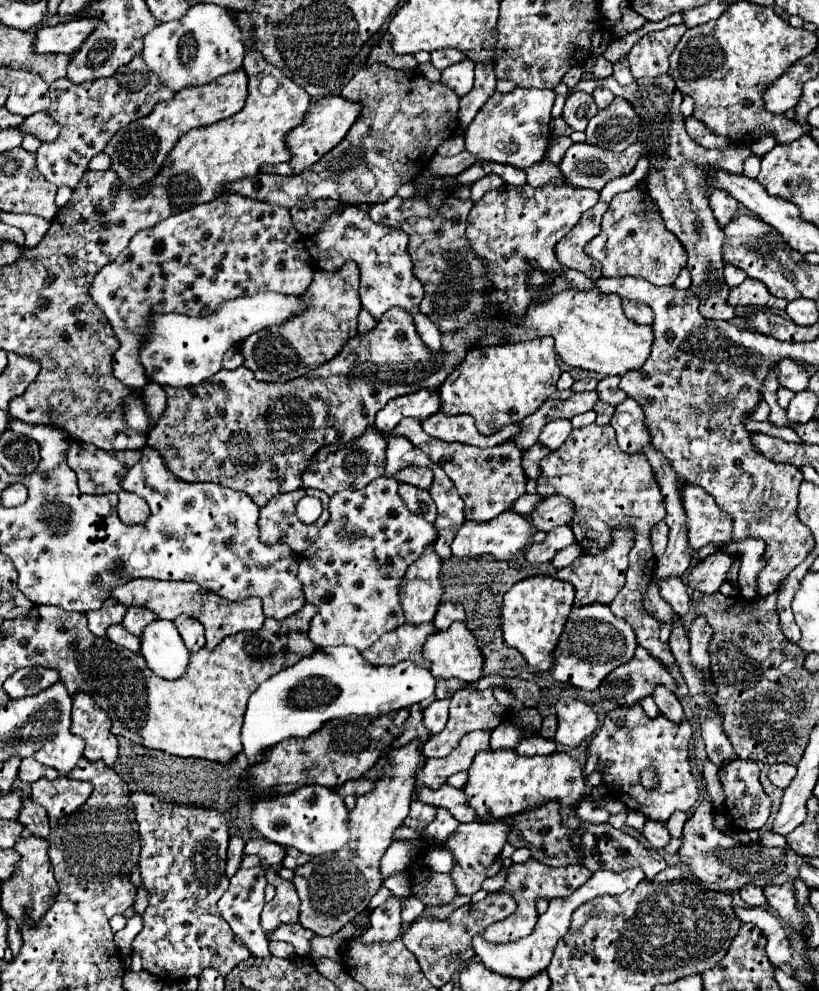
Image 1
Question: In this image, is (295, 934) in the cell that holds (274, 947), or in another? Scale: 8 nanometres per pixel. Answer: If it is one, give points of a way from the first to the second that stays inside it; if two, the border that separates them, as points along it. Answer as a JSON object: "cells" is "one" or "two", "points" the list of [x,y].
{"cells":"two","points":[[270,940],[281,940],[290,943],[291,945],[293,945],[293,947],[295,947],[296,956]]}

